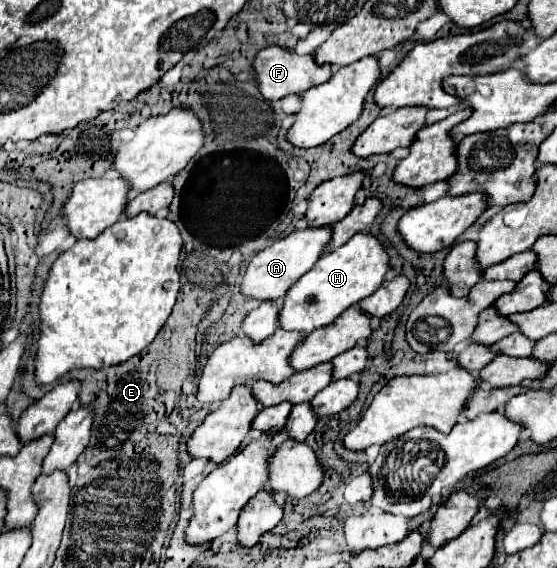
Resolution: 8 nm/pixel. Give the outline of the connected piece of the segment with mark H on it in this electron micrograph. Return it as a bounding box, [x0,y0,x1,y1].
[279,234,389,332]

